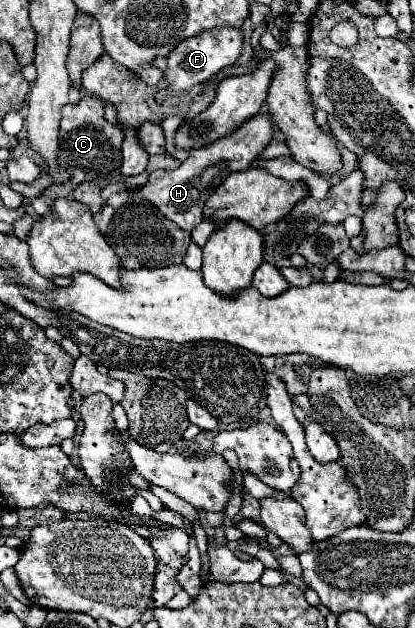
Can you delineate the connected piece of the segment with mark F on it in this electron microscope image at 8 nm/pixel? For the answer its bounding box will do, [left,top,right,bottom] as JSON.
[167,26,243,94]

